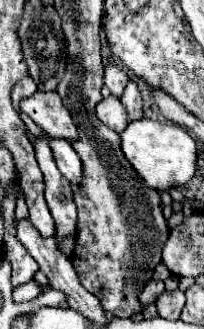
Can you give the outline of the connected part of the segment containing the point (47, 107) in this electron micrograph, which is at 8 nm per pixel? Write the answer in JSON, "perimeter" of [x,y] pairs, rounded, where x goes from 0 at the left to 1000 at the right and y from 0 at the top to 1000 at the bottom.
{"perimeter":[[[181,274],[162,292],[103,304],[103,340],[123,340],[250,419],[377,426],[377,383],[279,280]]]}

